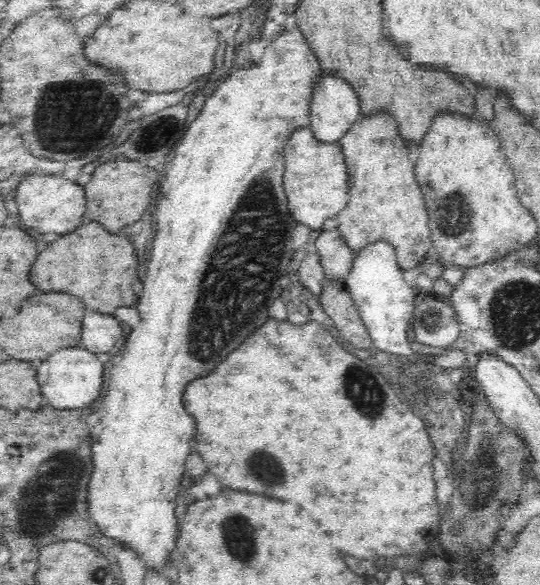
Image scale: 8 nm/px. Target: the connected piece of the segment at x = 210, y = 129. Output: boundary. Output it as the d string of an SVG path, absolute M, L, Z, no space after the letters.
M299 26L293 31L282 31L276 38L266 46L264 57L258 65L250 69L238 69L232 71L228 81L224 81L204 103L204 109L196 117L196 121L188 127L184 139L180 145L174 149L176 157L171 159L170 167L166 171L166 177L162 179L160 187L160 199L158 199L158 209L156 209L156 237L154 237L154 249L152 249L152 259L146 269L146 279L144 279L144 291L138 301L138 311L140 311L140 321L138 327L134 328L127 338L126 353L122 357L114 357L114 367L109 371L109 381L106 382L105 395L102 403L98 406L100 419L98 425L91 428L92 442L92 461L94 463L94 473L90 479L90 491L88 491L88 503L90 504L91 518L97 522L100 531L112 539L116 539L130 545L132 549L139 551L144 560L147 569L158 569L166 563L168 555L176 547L176 535L178 535L178 525L176 525L176 507L179 491L182 488L184 466L186 459L194 450L193 442L196 433L196 423L194 417L190 417L182 405L182 395L184 389L190 381L198 377L210 375L214 367L224 361L234 349L238 349L254 329L266 323L268 319L268 309L270 305L279 298L286 297L285 280L288 275L288 265L292 261L293 250L292 231L297 226L297 222L291 217L287 206L287 196L283 189L283 175L285 172L284 147L297 129L305 128L311 125L310 108L313 93L317 82L324 76L323 70L316 54L308 45L305 35Z

